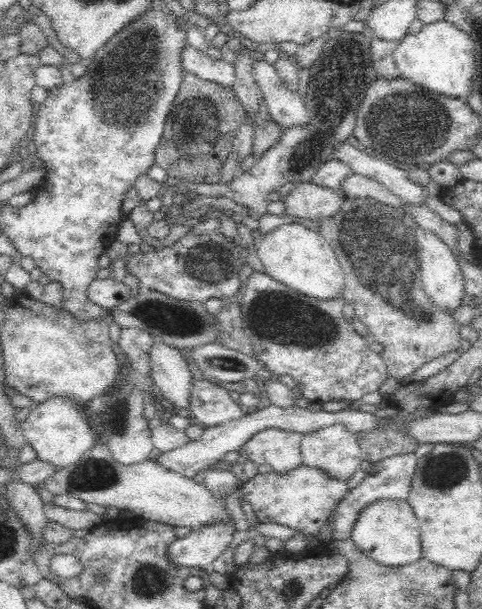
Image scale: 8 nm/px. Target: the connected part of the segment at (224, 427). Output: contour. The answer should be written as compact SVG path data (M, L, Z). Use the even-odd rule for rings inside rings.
M276 405L262 406L253 413L242 415L236 420L231 420L215 427L205 427L203 433L194 442L178 448L172 452L164 452L158 455L158 465L179 472L191 479L198 475L198 472L204 472L212 468L228 452L240 451L257 433L267 428L284 429L286 432L296 432L305 435L309 432L316 432L334 424L342 424L350 432L356 434L362 431L371 431L377 429L380 425L385 425L385 418L376 417L372 413L363 412L357 409L342 409L337 412L312 411L307 408L293 406L292 408L280 408Z

